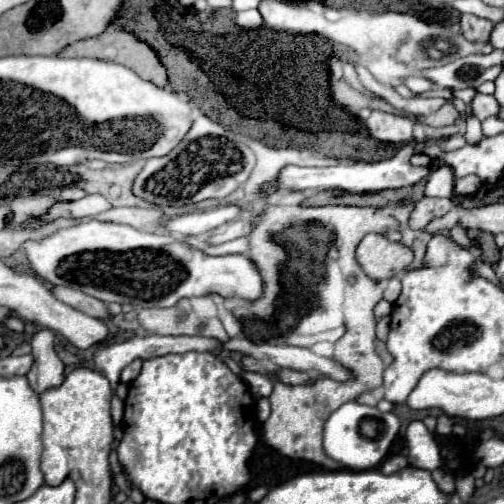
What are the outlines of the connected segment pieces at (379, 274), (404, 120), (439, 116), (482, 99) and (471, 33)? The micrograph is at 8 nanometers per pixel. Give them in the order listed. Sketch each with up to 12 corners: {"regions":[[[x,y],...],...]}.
{"regions":[[[369,233],[357,261],[371,279],[403,273],[413,251],[385,235]],[[373,111],[369,133],[387,143],[409,143],[417,119]],[[445,103],[437,113],[421,117],[431,127],[455,123],[459,111]],[[477,95],[471,113],[485,121],[501,111],[493,95]],[[463,15],[461,27],[469,41],[489,41],[491,21]]]}

